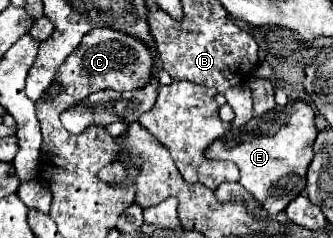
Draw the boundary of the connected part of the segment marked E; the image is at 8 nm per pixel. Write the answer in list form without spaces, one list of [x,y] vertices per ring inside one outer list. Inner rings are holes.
[[[297,99],[283,107],[275,107],[261,117],[253,117],[239,129],[227,129],[227,135],[217,139],[205,155],[233,161],[241,169],[239,183],[261,201],[269,215],[277,215],[305,189],[305,173],[315,155],[313,143],[317,133],[313,107],[307,101]]]

